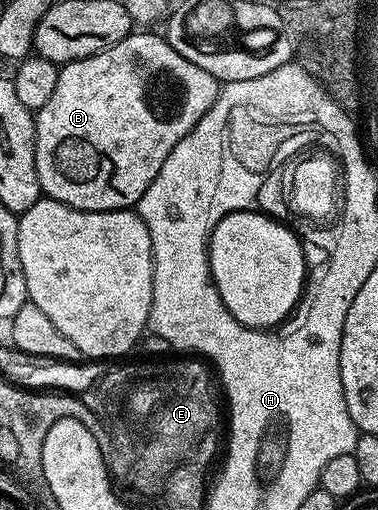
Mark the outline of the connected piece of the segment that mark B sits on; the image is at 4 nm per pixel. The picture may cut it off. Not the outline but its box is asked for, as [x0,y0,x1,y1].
[35,31,219,213]

